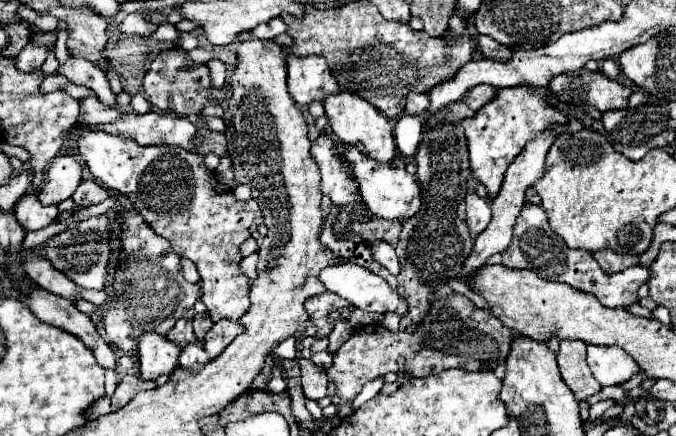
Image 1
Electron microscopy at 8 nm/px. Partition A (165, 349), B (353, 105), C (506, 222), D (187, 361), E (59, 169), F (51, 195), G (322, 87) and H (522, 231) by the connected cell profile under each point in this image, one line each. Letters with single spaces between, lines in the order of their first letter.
A
B
C
D
E F
G
H

